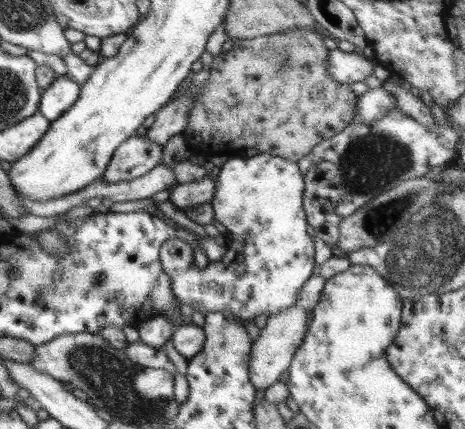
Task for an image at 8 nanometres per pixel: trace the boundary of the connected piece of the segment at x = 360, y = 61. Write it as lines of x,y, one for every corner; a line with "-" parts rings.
338,47
329,52
326,61
330,78
344,84
363,81
373,74
373,69
377,64
376,59
366,58
363,53
356,50
353,52
343,52

